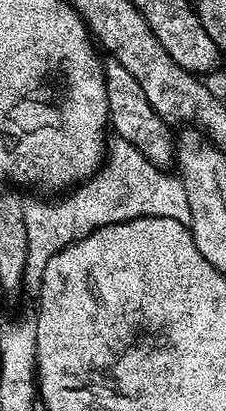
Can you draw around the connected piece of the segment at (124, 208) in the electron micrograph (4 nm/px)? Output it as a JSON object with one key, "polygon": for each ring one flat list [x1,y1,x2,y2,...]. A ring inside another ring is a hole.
{"polygon":[[116,137,109,140,104,154,104,163,92,176,79,185,61,192,53,201,31,201,24,207,26,215,26,265,24,285,39,290,46,263,58,251,70,247,78,239,86,239,96,229,114,223,122,223,139,217,161,217,178,219,188,224,190,203,186,203,186,191,179,176,150,164,138,151,130,147,126,139]]}

